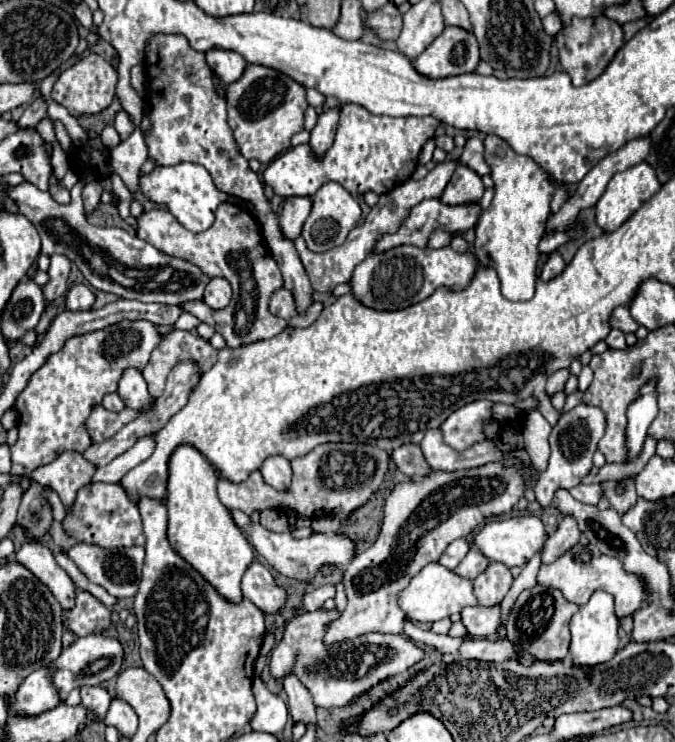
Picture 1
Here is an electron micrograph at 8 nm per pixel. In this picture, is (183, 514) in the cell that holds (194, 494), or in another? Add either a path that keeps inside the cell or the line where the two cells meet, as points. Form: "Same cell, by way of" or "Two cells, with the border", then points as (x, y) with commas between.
Same cell, by way of (188, 516)

